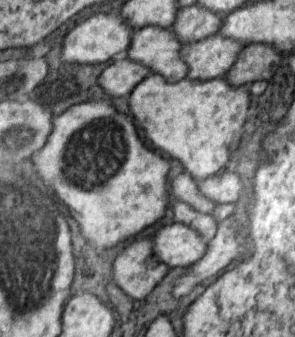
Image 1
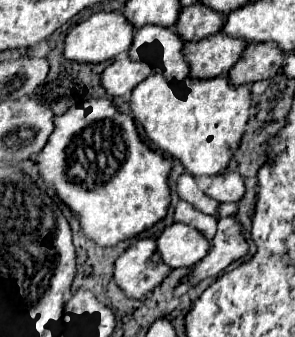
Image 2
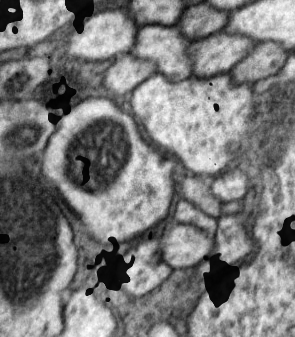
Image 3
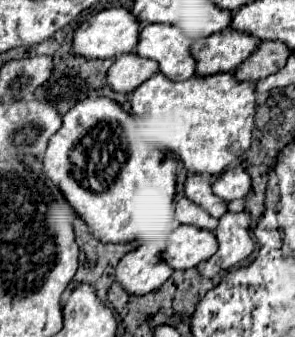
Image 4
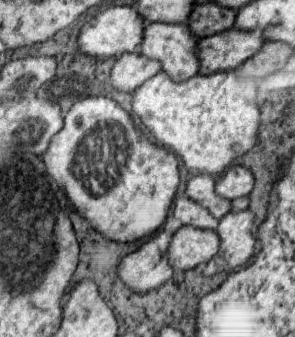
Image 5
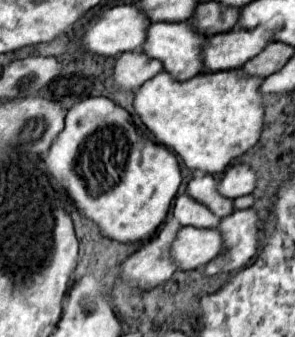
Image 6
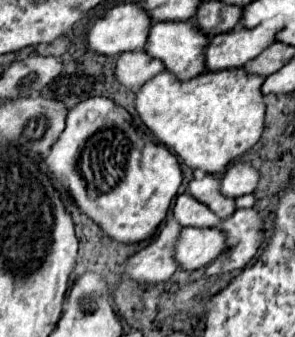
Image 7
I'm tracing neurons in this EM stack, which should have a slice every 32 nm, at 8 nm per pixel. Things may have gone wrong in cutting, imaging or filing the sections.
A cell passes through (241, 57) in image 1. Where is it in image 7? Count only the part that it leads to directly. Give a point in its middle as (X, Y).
(279, 55)

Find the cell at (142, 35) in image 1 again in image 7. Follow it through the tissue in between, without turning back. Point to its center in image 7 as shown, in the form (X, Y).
(181, 45)

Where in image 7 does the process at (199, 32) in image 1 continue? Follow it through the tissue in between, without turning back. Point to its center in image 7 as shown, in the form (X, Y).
(218, 17)

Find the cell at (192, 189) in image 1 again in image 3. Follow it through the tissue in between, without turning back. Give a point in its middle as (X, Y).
(194, 189)

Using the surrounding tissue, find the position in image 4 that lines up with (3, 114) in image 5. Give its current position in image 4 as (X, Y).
(3, 114)

